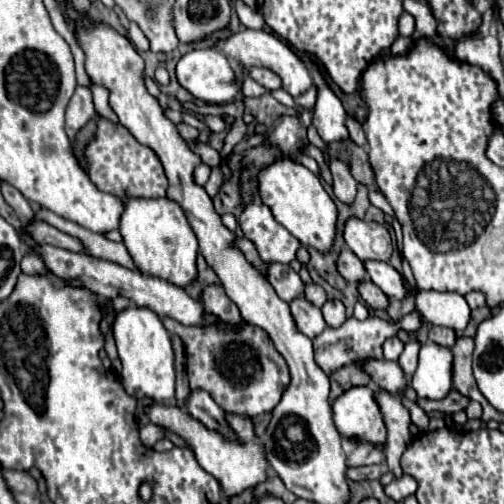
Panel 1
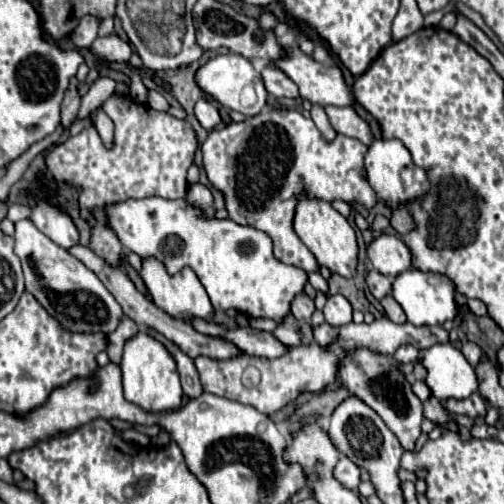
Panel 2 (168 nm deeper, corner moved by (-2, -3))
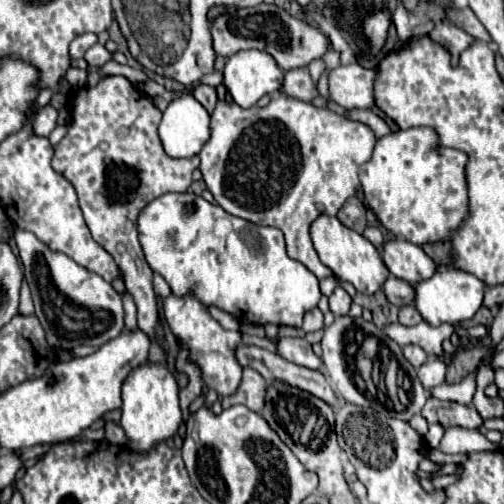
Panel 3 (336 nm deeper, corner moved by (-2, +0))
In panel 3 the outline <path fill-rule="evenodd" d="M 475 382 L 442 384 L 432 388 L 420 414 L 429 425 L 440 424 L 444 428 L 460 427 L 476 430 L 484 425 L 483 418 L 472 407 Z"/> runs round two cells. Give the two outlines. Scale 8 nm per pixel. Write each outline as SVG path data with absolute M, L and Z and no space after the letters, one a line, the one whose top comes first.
M458 382L458 384L442 384L432 388L430 395L444 401L453 401L470 406L475 394L475 382Z
M427 396L425 405L420 412L429 425L440 424L444 428L460 427L476 430L484 425L483 418L475 407L465 406L453 401L444 401Z

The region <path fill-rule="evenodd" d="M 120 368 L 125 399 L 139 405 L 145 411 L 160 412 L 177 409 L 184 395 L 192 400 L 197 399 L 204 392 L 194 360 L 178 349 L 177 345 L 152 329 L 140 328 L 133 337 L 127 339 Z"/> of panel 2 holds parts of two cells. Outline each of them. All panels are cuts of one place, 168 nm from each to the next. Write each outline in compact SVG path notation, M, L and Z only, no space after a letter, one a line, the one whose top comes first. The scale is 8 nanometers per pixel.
M144 328L125 342L120 368L123 395L127 401L152 412L170 411L181 405L183 392L175 359L167 346L146 333Z
M146 328L145 330L146 333L149 333L152 337L159 339L159 341L167 346L167 349L172 353L176 362L177 372L179 372L183 396L185 395L185 397L189 397L189 400L192 400L202 395L204 392L203 384L201 384L199 373L196 371L194 360L178 349L177 345L165 339L163 335L152 329Z

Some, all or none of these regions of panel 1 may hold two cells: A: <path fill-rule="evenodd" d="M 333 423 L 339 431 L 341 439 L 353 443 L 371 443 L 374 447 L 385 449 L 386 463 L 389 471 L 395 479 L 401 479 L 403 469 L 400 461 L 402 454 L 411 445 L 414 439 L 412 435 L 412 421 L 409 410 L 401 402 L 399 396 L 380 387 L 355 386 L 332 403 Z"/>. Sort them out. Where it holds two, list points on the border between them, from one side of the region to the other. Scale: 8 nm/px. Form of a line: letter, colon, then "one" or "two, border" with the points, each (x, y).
A: two, border (375, 388), (373, 398), (386, 428), (384, 448)

